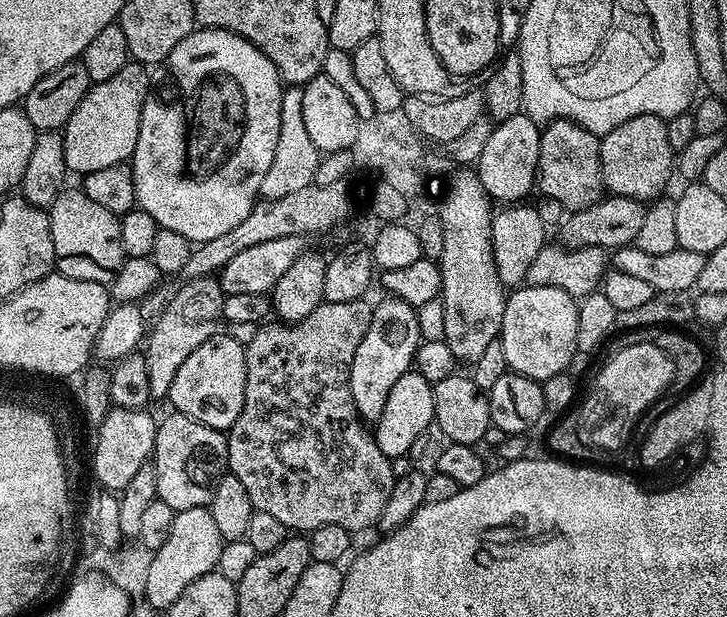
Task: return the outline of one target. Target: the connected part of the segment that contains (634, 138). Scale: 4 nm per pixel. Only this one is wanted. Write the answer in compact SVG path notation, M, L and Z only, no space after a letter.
M638 114L638 118L630 118L600 137L600 173L611 195L652 202L663 193L660 191L674 176L674 153L670 138L666 138L667 125L668 121L660 116Z

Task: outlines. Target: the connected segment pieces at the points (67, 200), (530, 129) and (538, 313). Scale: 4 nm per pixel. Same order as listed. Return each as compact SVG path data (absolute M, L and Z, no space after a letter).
M65 190L47 209L50 234L54 238L55 271L66 278L82 278L82 282L111 285L125 262L120 217L86 198L82 190Z
M523 114L501 120L493 127L490 139L486 141L486 146L474 165L476 175L480 177L482 186L493 201L520 202L531 188L533 191L541 131L541 125L535 124L530 117Z
M520 286L504 302L502 326L498 339L506 353L509 369L531 380L543 382L554 374L568 372L572 355L577 355L577 297L558 290L558 286Z

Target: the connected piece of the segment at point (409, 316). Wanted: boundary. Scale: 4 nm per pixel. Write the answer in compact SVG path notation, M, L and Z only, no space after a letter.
M384 298L373 307L370 330L366 330L366 338L362 338L358 350L354 350L354 362L350 362L350 394L354 394L354 406L365 425L375 425L382 418L394 382L413 371L421 342L416 309L395 298Z

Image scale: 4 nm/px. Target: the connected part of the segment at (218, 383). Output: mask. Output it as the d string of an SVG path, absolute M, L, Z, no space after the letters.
M217 334L206 338L206 342L202 342L202 346L198 346L198 350L194 350L194 354L190 354L190 358L186 358L186 362L182 362L182 366L174 378L174 386L170 386L166 400L167 403L173 404L171 407L175 411L194 418L206 426L221 430L232 428L238 414L242 414L242 406L246 402L246 354L244 353L244 345L227 334Z

